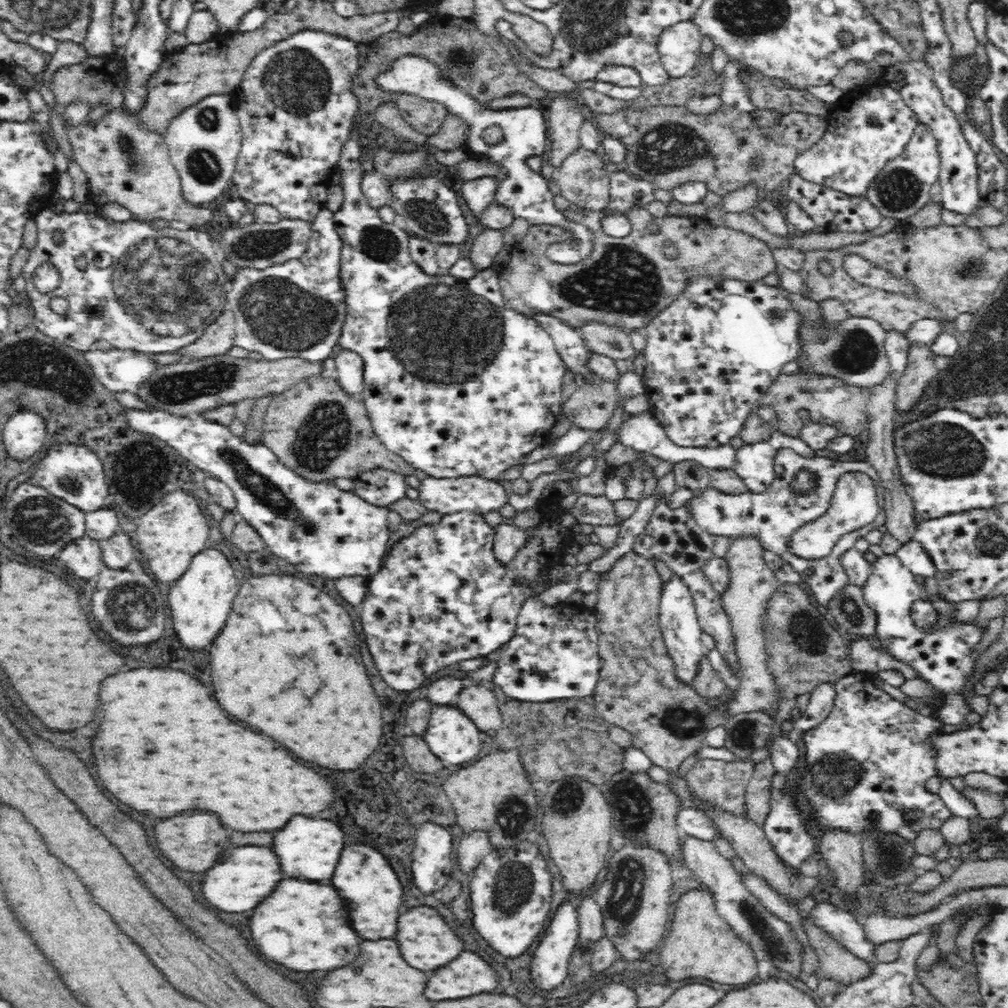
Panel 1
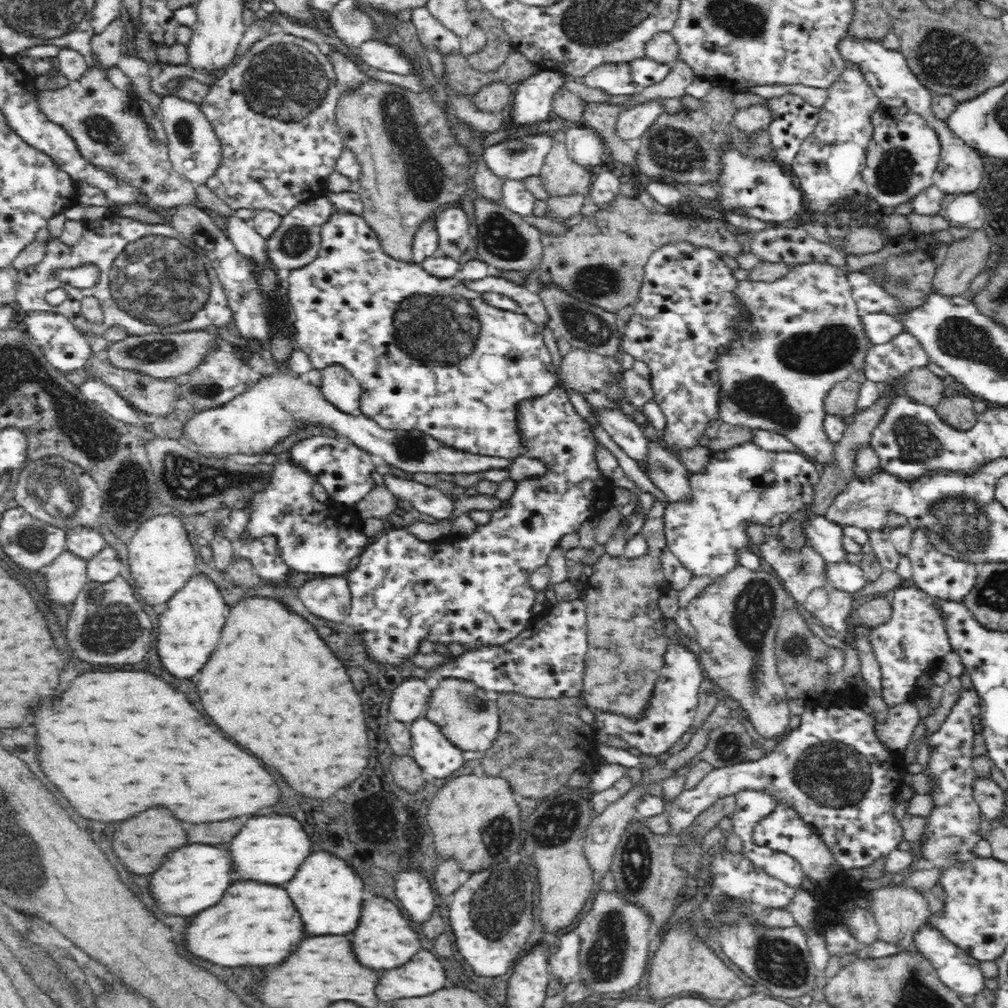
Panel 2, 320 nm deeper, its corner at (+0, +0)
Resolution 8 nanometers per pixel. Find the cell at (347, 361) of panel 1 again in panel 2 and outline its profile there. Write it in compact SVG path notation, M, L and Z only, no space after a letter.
M333 364L319 371L320 392L334 407L348 414L355 414L362 397L362 387L357 378L341 364Z

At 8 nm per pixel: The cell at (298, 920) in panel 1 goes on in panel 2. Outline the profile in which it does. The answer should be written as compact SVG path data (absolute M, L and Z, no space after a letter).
M244 880L226 894L226 902L222 902L222 906L214 906L214 910L208 910L206 914L198 914L190 926L186 948L192 954L222 966L268 966L284 964L298 952L306 938L308 932L286 888Z

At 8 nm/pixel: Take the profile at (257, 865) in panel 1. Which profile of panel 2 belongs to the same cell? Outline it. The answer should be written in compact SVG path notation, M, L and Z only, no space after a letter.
M194 844L194 846L188 846L186 850L178 850L178 854L174 854L170 862L166 862L166 870L160 870L158 874L154 874L152 892L166 912L190 916L220 904L222 898L226 896L226 890L236 882L234 874L236 874L236 868L228 848Z

